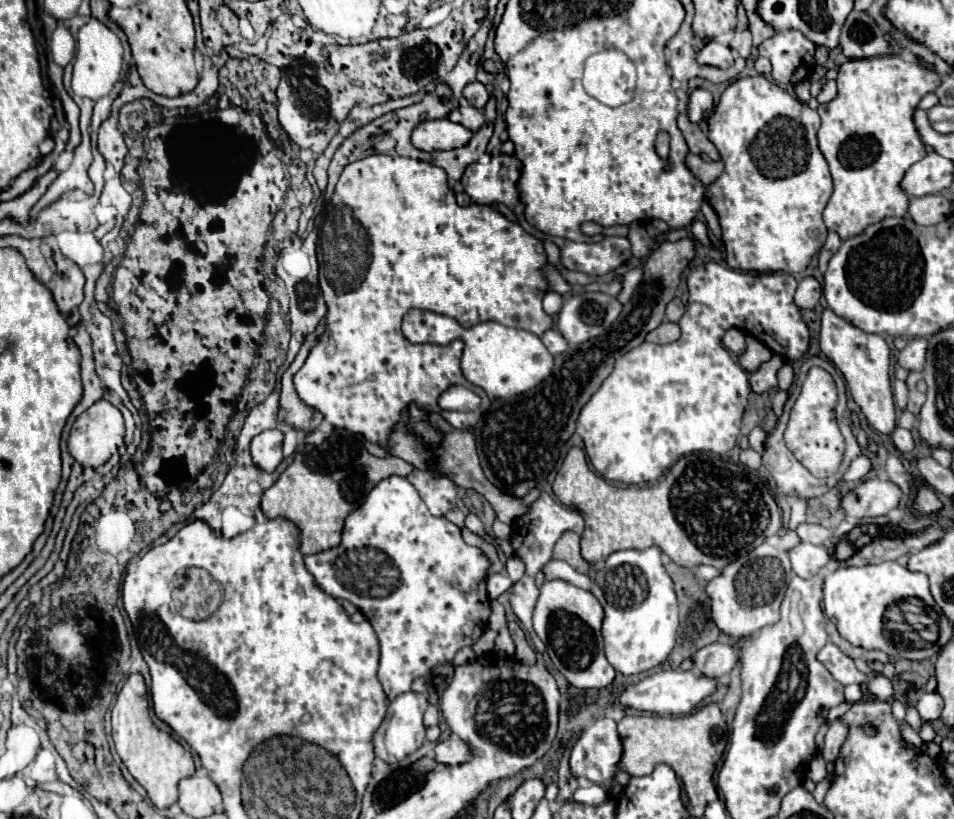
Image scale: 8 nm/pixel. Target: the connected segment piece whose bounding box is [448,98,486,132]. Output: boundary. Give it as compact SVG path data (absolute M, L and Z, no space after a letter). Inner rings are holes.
M460 98L460 106L456 108L456 110L452 110L450 112L450 116L448 116L452 122L458 122L458 124L462 124L462 126L466 126L468 130L472 130L472 132L476 132L476 130L480 130L482 126L484 126L484 114L480 112L480 110L476 110L474 106L470 106L464 98Z

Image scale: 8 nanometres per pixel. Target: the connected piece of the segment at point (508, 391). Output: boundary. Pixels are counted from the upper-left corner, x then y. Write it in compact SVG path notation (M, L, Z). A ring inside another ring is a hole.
M482 322L472 328L456 324L456 338L464 342L462 374L464 378L482 388L490 398L510 398L540 384L550 372L554 358L538 336L520 328L508 328L498 322Z

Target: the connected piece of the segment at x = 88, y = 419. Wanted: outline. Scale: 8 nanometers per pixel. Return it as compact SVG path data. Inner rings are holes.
M98 400L98 404L92 404L86 412L82 412L76 418L68 438L68 452L78 464L98 468L104 462L108 462L110 456L116 454L122 444L124 444L124 418L120 410L114 408L108 400Z

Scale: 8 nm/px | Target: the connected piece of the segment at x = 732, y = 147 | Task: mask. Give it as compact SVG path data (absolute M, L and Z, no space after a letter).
M738 78L722 92L718 106L708 118L708 128L708 138L720 152L724 172L708 186L706 200L718 216L728 266L754 272L804 272L826 240L822 210L832 194L832 176L816 142L818 112L784 92L771 78Z

